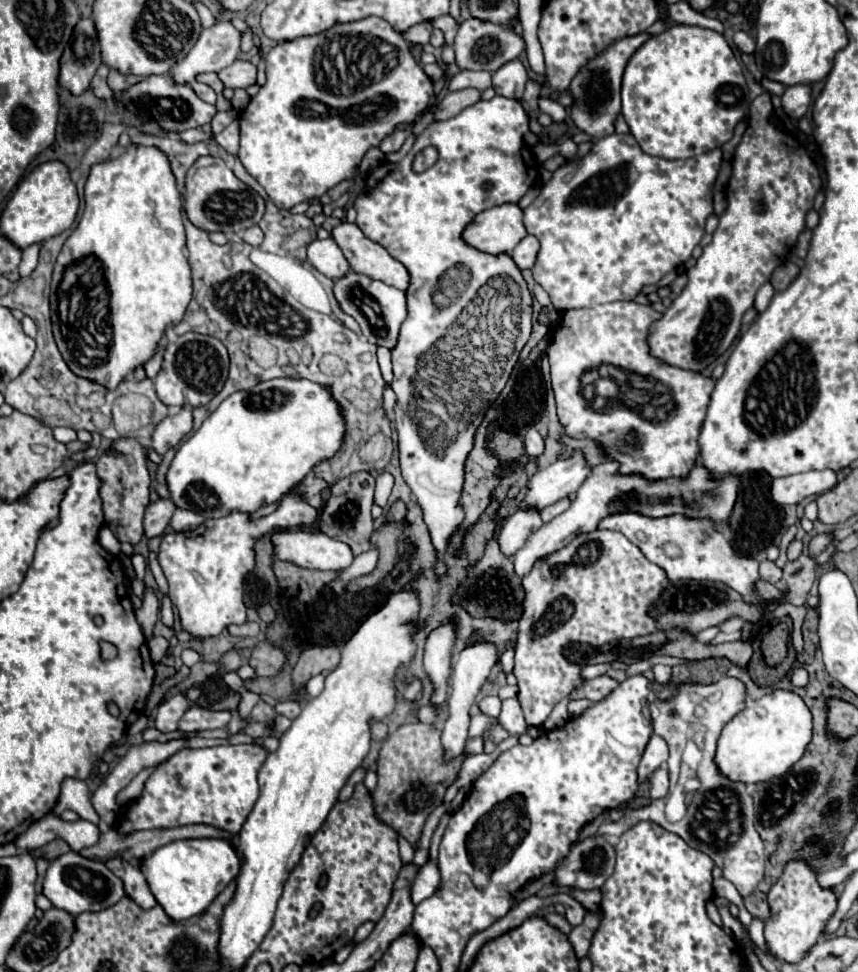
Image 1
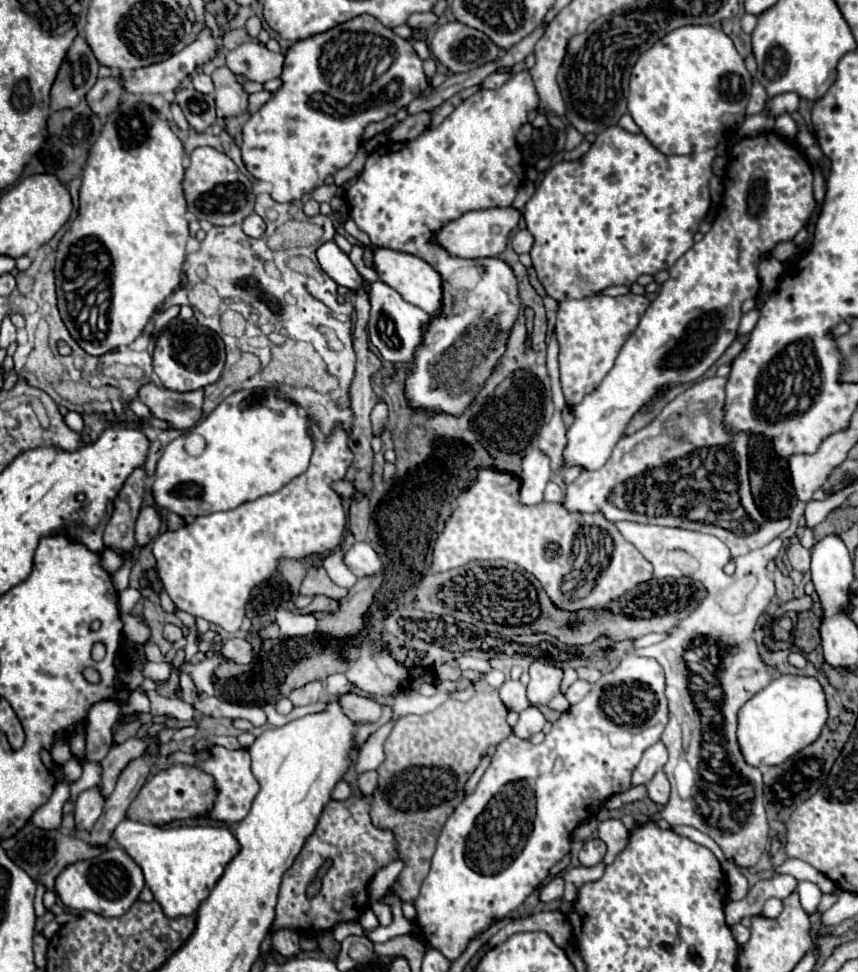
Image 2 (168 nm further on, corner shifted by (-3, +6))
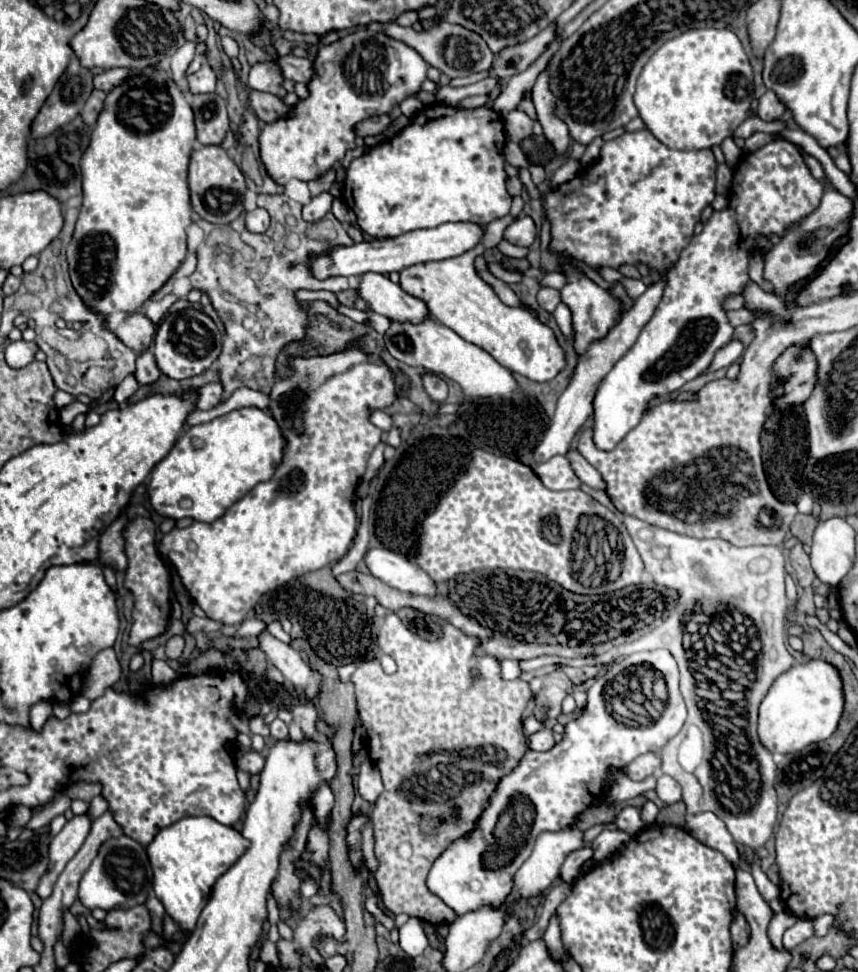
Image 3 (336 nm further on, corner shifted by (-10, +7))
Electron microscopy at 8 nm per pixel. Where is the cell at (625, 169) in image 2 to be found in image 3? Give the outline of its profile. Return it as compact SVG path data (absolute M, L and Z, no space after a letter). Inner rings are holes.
M649 130L625 132L623 136L603 144L599 160L579 172L571 182L555 188L545 198L545 214L551 222L551 250L583 260L591 268L643 262L653 270L671 268L681 250L693 236L693 228L701 218L701 212L715 198L715 170L717 162L711 150L679 152L667 148Z

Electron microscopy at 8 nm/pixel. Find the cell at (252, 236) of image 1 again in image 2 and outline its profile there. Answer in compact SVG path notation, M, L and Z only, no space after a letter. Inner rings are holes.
M252 213L250 217L244 219L242 229L244 229L244 233L246 233L248 237L262 237L264 231L266 231L266 223L264 223L264 219L262 219L260 215Z

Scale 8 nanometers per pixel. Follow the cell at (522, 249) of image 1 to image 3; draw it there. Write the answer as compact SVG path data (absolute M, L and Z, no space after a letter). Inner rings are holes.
M519 216L517 220L513 220L505 232L503 232L503 238L509 240L511 244L515 246L531 246L533 240L537 238L537 228L535 228L535 222L531 216Z

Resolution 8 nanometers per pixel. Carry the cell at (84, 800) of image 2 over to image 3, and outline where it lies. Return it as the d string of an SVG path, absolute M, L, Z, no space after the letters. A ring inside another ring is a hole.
M87 814L73 816L73 820L69 820L63 826L63 830L57 836L51 838L48 852L49 870L47 870L47 874L43 874L43 878L39 878L39 886L35 890L39 898L51 896L55 880L57 880L59 874L64 870L67 862L81 848L83 840L89 834L89 828L91 828L91 820L87 818Z

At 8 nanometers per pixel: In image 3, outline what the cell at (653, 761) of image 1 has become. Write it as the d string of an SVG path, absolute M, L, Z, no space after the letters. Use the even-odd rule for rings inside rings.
M651 752L651 754L643 754L639 758L635 758L629 766L625 766L625 774L639 782L639 780L645 780L647 776L659 772L659 766L661 766L661 760Z

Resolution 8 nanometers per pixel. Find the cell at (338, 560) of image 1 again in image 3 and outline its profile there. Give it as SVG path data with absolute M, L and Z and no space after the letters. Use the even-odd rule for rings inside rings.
M371 548L365 554L365 562L375 578L383 580L399 592L427 598L435 596L435 580L401 554L395 554L387 548Z

